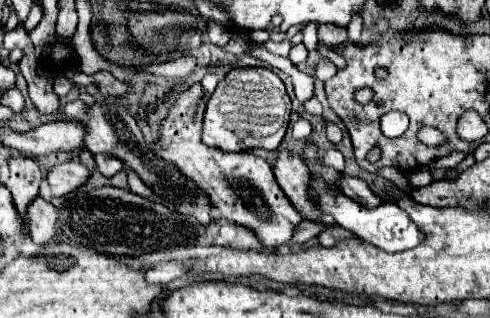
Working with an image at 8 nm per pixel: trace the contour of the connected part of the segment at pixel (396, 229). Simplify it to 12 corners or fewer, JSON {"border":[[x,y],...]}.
{"border":[[312,176],[310,196],[338,226],[386,252],[422,244],[398,204],[364,208]]}

